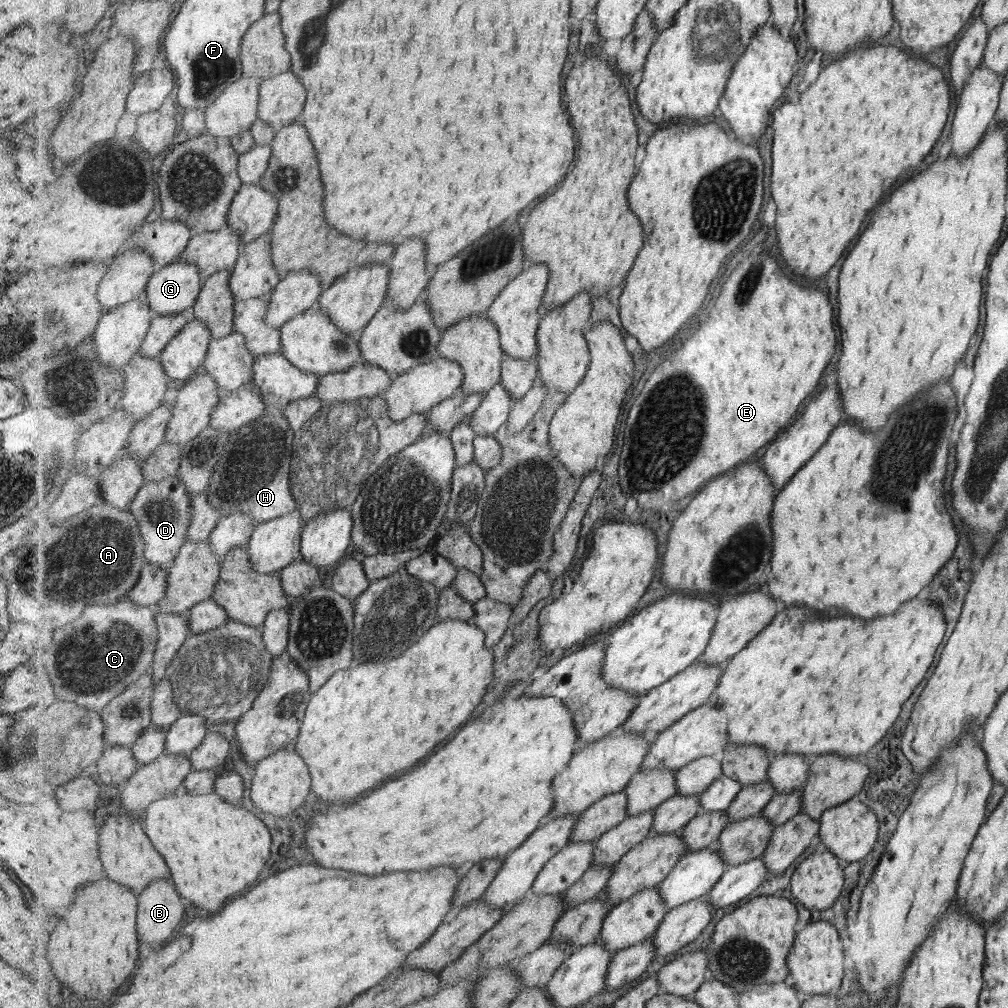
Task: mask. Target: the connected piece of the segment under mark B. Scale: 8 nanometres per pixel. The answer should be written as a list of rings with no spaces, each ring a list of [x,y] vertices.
[[[161,878],[139,896],[139,934],[143,930],[153,936],[149,940],[163,942],[181,924],[185,914],[183,900],[173,882]]]

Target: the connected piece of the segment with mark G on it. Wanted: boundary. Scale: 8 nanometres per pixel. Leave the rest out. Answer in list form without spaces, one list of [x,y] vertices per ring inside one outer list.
[[[182,259],[158,268],[146,288],[151,308],[159,315],[174,315],[194,308],[203,281],[200,268]]]

